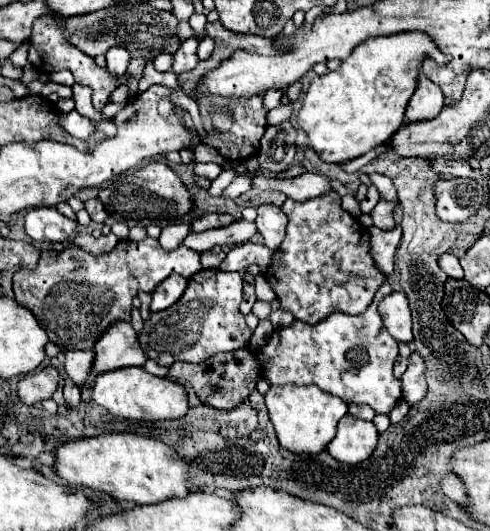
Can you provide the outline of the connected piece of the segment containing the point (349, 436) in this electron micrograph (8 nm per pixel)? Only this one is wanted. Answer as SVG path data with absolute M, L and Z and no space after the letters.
M345 415L337 425L337 435L327 445L327 451L341 463L357 465L375 451L377 435L379 431L371 421Z

